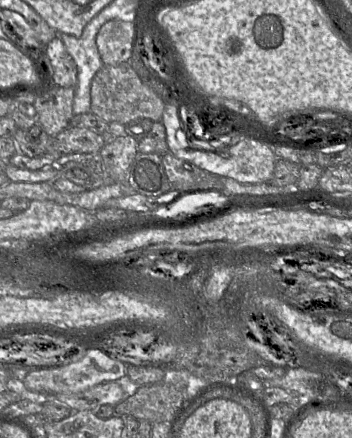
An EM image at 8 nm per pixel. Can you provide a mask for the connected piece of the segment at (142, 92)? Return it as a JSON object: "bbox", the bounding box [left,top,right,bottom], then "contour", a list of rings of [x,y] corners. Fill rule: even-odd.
{"bbox":[90,62,164,125],"contour":[[[129,62],[103,66],[92,80],[90,112],[106,123],[118,122],[126,125],[139,119],[161,122],[164,108],[163,100],[141,81]]]}

